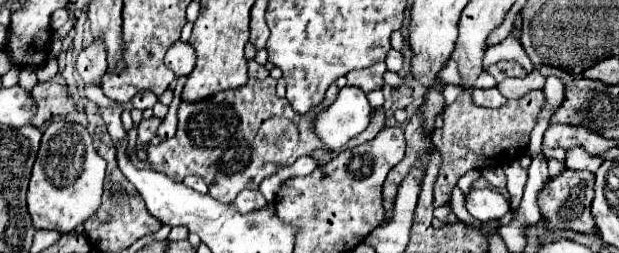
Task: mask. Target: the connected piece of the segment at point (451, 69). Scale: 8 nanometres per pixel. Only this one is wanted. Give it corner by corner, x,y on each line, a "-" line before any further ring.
448,60
446,68
440,72
440,78
446,80
448,84
454,84
454,86
464,86
462,78
460,78
460,72
458,72
458,66
454,60

